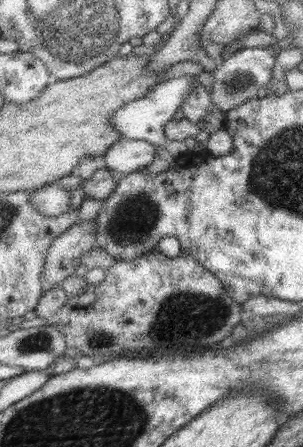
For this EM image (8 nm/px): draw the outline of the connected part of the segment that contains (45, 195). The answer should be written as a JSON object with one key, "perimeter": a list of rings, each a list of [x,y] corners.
{"perimeter":[[[46,184],[33,190],[29,195],[29,202],[34,211],[50,217],[56,217],[69,210],[68,192],[55,184]]]}

